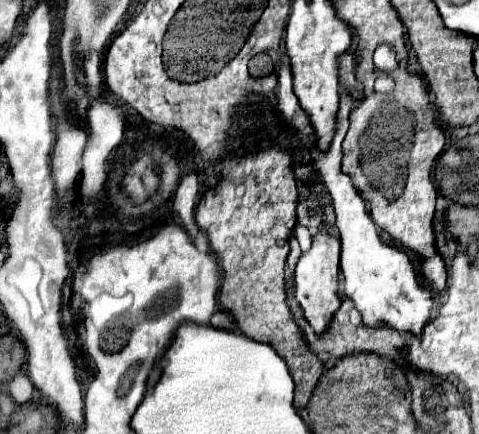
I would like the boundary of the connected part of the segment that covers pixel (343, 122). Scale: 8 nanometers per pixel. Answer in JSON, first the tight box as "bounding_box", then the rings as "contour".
{"bounding_box":[277,52,435,336],"contour":[[[285,52],[281,58],[281,66],[279,66],[277,108],[283,114],[285,122],[291,126],[291,130],[297,134],[297,138],[303,146],[303,152],[309,152],[311,168],[315,170],[315,174],[325,184],[327,192],[331,194],[331,200],[335,206],[335,216],[337,216],[337,228],[341,234],[341,274],[345,280],[343,292],[353,300],[353,304],[361,312],[367,326],[385,322],[393,330],[421,336],[421,330],[429,322],[431,312],[435,308],[435,290],[431,288],[429,282],[425,284],[425,280],[419,280],[421,278],[419,268],[415,268],[415,262],[403,250],[389,248],[381,242],[377,226],[373,224],[371,216],[367,214],[365,200],[361,198],[359,190],[355,188],[351,176],[343,174],[343,170],[341,170],[341,158],[343,158],[341,142],[349,128],[349,114],[351,114],[351,110],[355,110],[361,104],[361,100],[351,94],[351,90],[357,88],[355,54],[353,52],[341,54],[337,58],[337,66],[339,66],[339,110],[335,116],[335,136],[333,136],[333,142],[329,144],[329,148],[321,150],[315,144],[315,130],[311,126],[311,120],[305,114],[305,110],[301,110],[301,104],[293,92],[291,66],[289,66],[289,56]]]}

